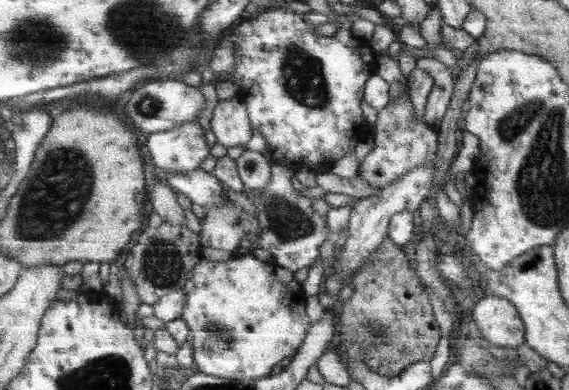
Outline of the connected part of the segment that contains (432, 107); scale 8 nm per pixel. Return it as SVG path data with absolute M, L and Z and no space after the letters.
M433 59L433 71L439 72L431 74L430 68L430 77L433 79L433 85L426 98L424 120L439 131L443 116L449 110L449 102L451 102L451 96L453 96L455 81L451 78L450 70L435 59Z

